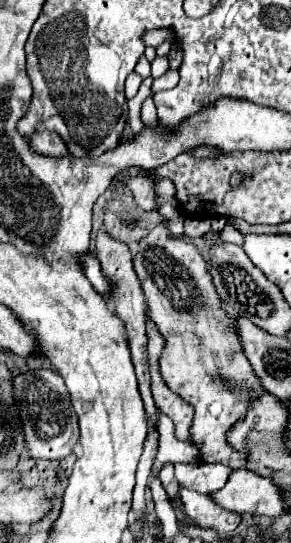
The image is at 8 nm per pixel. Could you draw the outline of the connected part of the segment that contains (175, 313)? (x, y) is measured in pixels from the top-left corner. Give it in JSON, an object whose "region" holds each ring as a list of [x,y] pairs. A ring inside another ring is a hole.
{"region":[[[166,221],[158,223],[138,245],[134,271],[148,299],[150,317],[164,337],[164,351],[160,355],[162,379],[194,407],[190,441],[198,447],[200,461],[204,463],[246,463],[248,451],[234,449],[226,433],[246,417],[248,405],[268,391],[244,355],[236,327],[238,313],[232,313],[216,293],[208,263],[198,253],[194,241],[170,239]],[[226,383],[230,383],[228,389],[224,387]]]}

